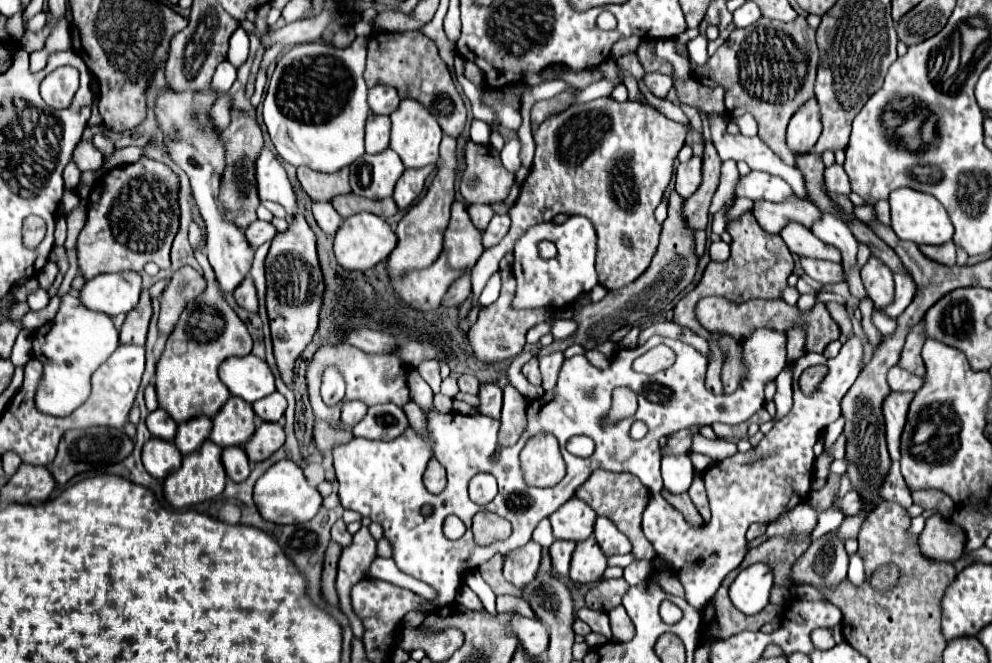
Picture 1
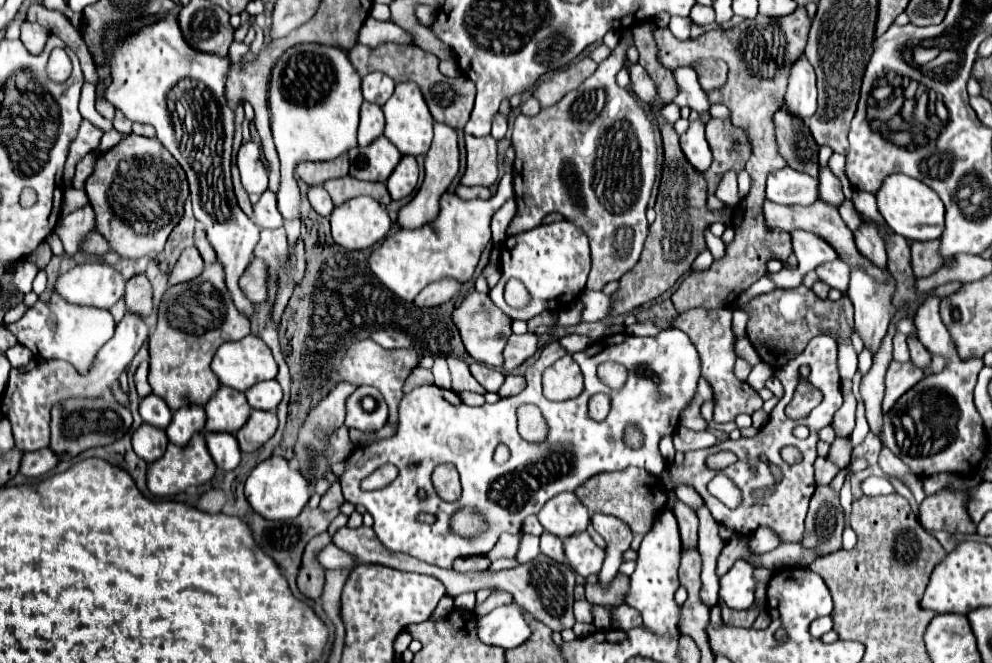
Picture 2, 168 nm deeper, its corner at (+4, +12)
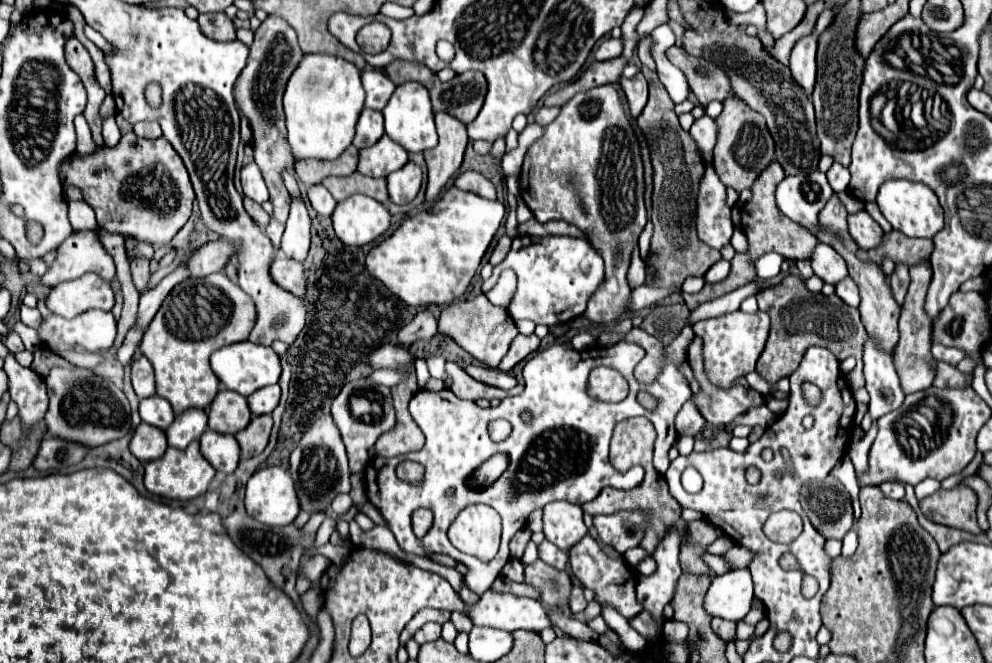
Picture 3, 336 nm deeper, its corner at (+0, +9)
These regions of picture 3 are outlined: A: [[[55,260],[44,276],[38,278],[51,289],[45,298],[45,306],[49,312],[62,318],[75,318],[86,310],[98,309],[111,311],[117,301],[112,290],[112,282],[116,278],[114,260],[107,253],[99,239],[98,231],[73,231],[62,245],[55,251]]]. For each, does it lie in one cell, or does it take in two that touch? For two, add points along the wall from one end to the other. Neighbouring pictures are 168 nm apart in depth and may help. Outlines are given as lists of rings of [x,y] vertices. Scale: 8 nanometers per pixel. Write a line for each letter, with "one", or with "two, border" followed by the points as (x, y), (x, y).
A: two, border (111, 283), (104, 280), (97, 273), (87, 272), (74, 279), (61, 281), (50, 287)

